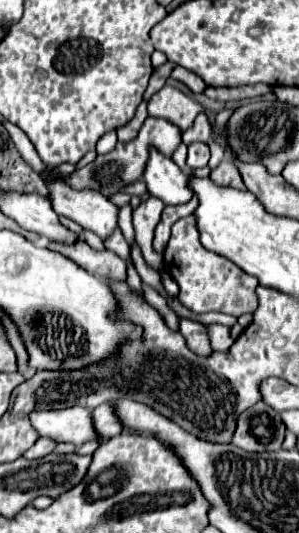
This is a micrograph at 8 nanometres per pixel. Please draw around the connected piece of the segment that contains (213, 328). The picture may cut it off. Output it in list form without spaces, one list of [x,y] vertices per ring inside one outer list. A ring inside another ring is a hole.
[[[210,323],[208,327],[208,335],[210,335],[210,343],[214,351],[228,351],[228,347],[232,345],[232,337],[230,337],[230,327],[224,327],[220,323]]]

